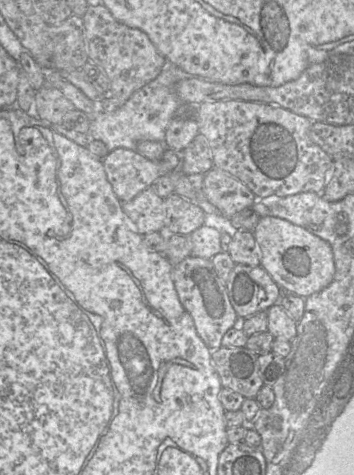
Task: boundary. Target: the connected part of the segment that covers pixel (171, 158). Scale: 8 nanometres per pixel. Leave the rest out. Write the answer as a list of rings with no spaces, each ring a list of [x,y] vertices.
[[[116,148],[110,151],[102,162],[107,180],[111,184],[115,195],[121,202],[128,202],[151,187],[159,177],[179,171],[182,162],[182,151],[166,149],[163,157],[158,161],[154,161],[147,159],[136,150]]]

